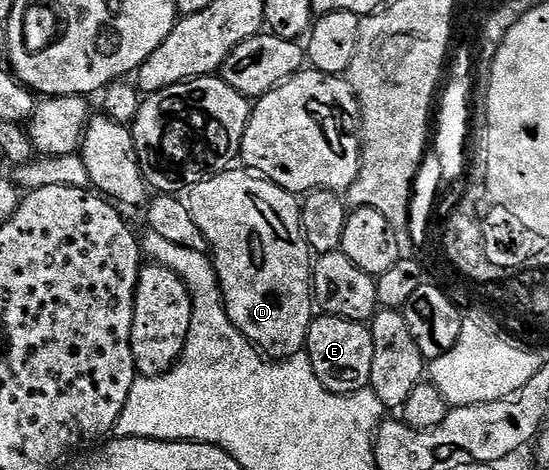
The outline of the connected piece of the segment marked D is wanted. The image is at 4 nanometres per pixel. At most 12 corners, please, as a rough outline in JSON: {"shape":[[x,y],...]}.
{"shape":[[247,170],[188,212],[230,321],[273,361],[301,354],[314,252],[292,192]]}

